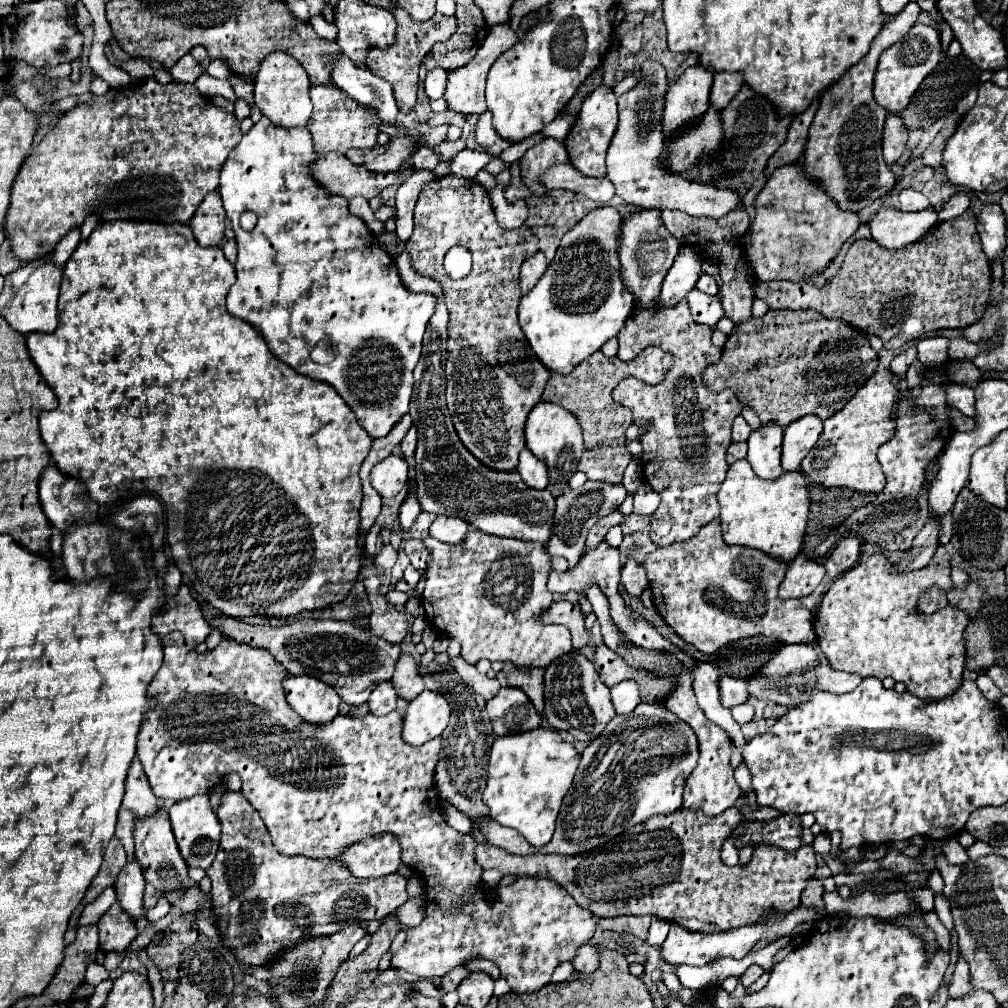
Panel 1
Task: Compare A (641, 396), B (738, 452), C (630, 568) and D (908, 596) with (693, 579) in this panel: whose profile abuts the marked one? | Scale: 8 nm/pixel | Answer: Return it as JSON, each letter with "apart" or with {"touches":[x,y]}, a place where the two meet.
{"A":{"touches":[692,536]},"B":"apart","C":{"touches":[646,574]},"D":{"touches":[813,627]}}

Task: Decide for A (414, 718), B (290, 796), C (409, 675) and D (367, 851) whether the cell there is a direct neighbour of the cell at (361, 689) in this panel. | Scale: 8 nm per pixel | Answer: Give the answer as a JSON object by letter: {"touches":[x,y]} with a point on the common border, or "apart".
{"A":"apart","B":{"touches":[260,647]},"C":{"touches":[394,666]},"D":"apart"}

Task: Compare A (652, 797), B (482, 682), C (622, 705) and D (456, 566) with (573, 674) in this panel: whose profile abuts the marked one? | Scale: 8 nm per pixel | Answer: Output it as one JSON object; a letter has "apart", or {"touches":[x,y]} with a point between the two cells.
{"A":{"touches":[602,730]},"B":"apart","C":{"touches":[612,702]},"D":{"touches":[558,657]}}

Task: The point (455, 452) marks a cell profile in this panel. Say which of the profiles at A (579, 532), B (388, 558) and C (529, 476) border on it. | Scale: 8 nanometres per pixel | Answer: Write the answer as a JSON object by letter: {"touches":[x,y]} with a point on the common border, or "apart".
{"A":{"touches":[553,521]},"B":"apart","C":{"touches":[526,483]}}

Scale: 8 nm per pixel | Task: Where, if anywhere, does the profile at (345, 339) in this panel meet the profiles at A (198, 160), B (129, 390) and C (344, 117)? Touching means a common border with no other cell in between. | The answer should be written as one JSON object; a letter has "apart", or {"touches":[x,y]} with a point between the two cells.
{"A":{"touches":[226,159]},"B":{"touches":[289,365]},"C":{"touches":[311,140]}}

